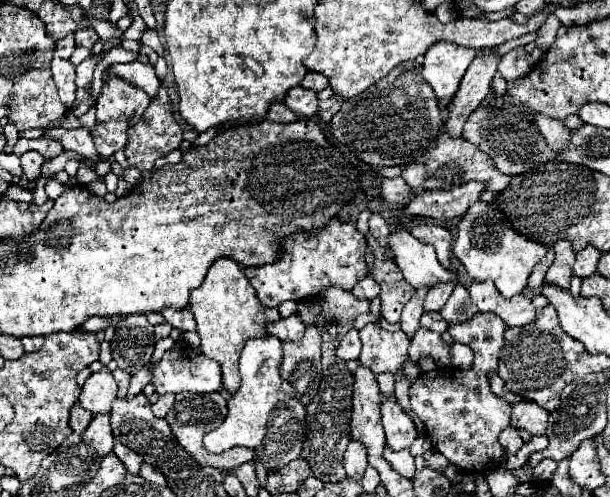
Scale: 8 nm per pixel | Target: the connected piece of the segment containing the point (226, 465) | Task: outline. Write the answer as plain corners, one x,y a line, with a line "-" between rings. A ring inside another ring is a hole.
213,391
213,393
179,393
179,395
175,395
175,403
169,409
165,421
169,423
173,435
177,437
183,451
187,451
199,465
211,465
211,467
217,467
223,471
231,471
233,467
239,467
245,461
253,461
253,449
229,449
229,451
219,453
219,455
213,455
201,443
201,439
207,431
217,429
221,425
221,421
225,419
225,413
227,413
227,399
219,391

